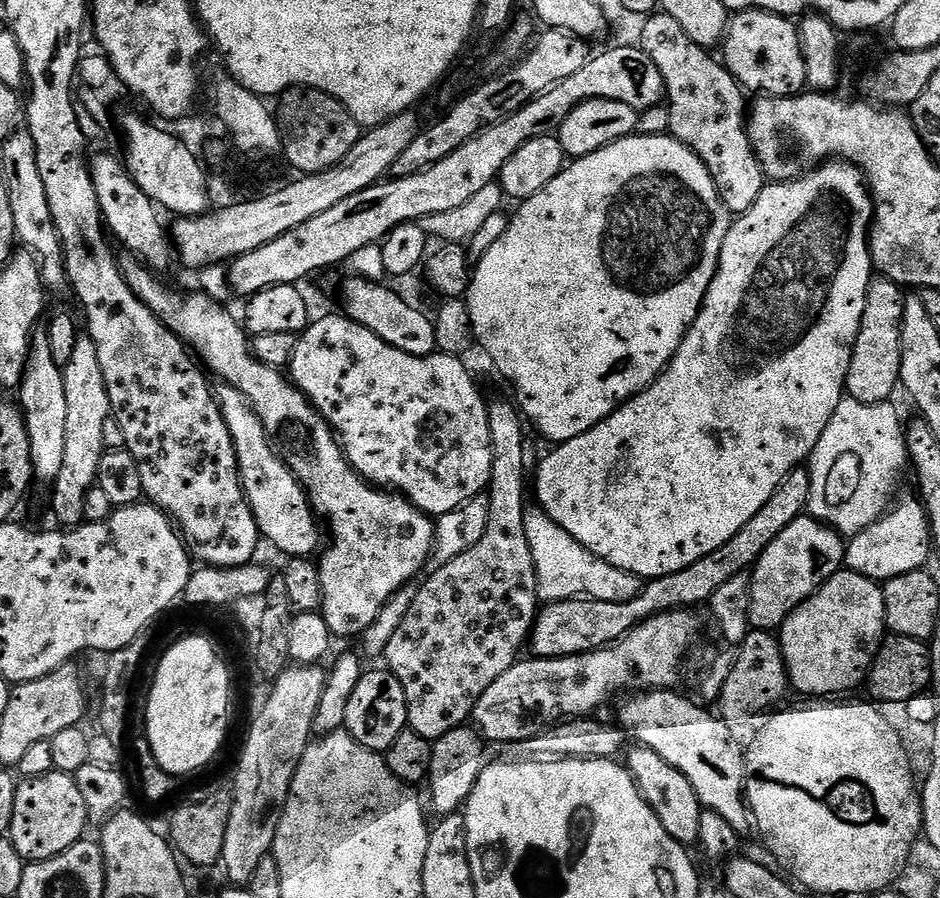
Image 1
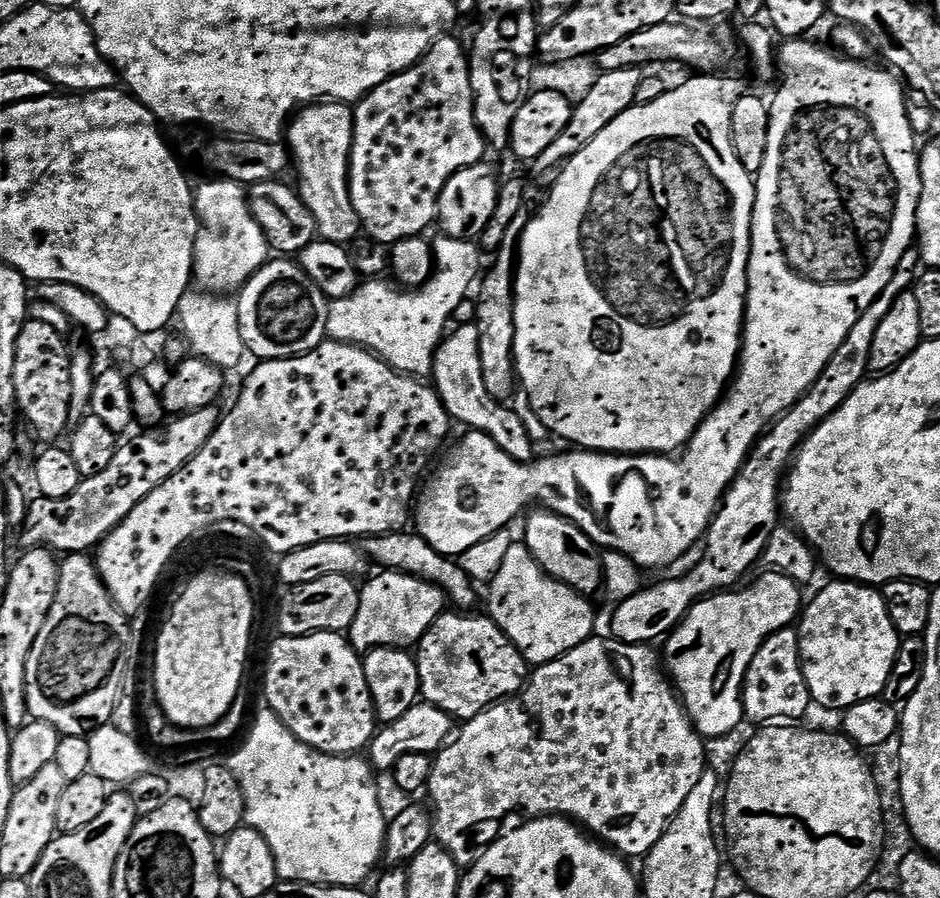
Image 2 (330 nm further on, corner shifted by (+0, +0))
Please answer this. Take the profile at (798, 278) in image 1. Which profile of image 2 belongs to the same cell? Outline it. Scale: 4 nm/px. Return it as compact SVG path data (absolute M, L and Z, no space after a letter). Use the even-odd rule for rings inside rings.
M797 38L784 40L778 48L778 72L784 81L776 92L776 97L770 100L770 138L766 138L766 162L762 162L762 170L755 173L756 201L752 211L752 249L748 259L748 297L744 307L744 338L740 345L740 358L735 377L728 390L717 404L716 409L708 415L698 426L698 430L690 438L687 446L673 458L668 454L609 454L607 452L589 452L587 450L568 450L561 456L544 456L533 458L527 462L510 458L486 434L465 431L456 452L448 456L448 461L436 472L432 481L427 481L426 487L419 493L414 504L415 531L438 554L459 558L470 546L478 546L486 538L493 536L498 530L509 527L512 520L519 521L533 506L556 512L574 522L590 537L601 549L621 552L628 556L641 569L660 568L663 564L672 564L679 556L684 556L692 547L699 545L705 539L706 533L716 511L720 509L720 502L740 468L746 462L748 453L756 445L762 433L765 432L772 421L777 420L826 370L826 362L834 358L838 346L846 342L846 334L850 334L854 322L862 318L862 310L870 307L870 302L886 290L890 278L896 272L896 267L902 262L902 254L906 254L913 247L916 235L916 211L920 205L922 182L920 181L920 157L918 144L916 148L916 132L912 129L912 120L908 117L908 104L904 101L906 88L903 83L887 67L875 68L863 59L851 59L835 51L827 52L820 44L811 44L811 39Z

